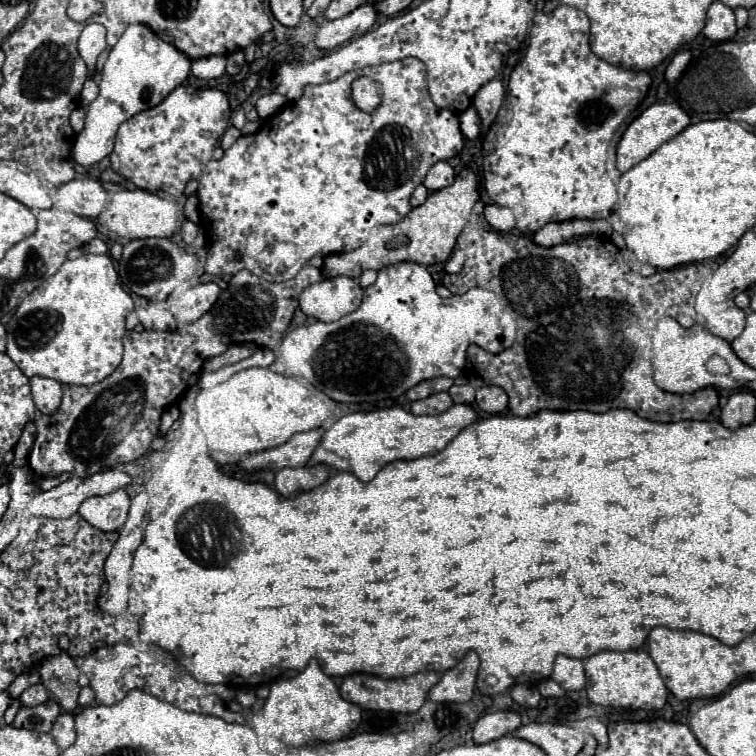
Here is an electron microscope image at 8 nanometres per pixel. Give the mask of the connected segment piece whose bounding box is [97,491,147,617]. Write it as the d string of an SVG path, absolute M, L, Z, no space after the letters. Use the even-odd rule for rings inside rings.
M141 491L133 497L131 501L131 509L129 509L129 517L125 521L125 525L119 529L119 539L113 545L107 561L105 561L105 578L109 583L107 591L99 597L99 609L105 611L107 615L119 617L127 613L127 595L129 595L129 569L131 569L131 561L133 561L134 553L143 539L143 515L145 515L145 507L147 507L147 493Z

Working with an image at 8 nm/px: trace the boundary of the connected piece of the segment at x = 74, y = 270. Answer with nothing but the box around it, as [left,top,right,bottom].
[7,253,133,385]

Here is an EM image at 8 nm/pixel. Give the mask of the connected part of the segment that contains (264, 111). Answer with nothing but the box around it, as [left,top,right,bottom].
[255,93,287,119]

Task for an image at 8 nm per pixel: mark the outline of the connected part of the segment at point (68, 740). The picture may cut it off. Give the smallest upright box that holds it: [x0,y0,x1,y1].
[51,713,75,749]

